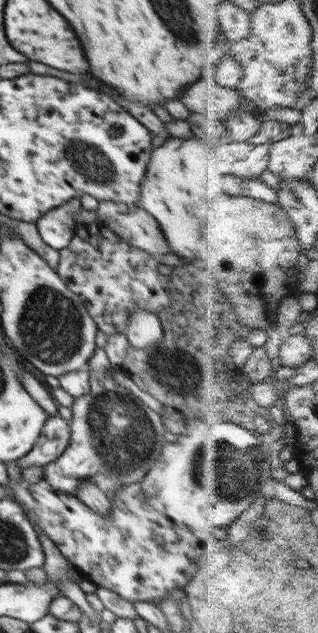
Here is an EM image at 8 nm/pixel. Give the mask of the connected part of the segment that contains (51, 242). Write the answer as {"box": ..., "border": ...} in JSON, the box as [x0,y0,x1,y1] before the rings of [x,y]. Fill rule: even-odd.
{"box":[35,199,81,249],"border":[[[70,199],[63,206],[43,213],[35,222],[41,239],[53,249],[63,249],[71,243],[78,222],[75,214],[81,210],[81,200]]]}

